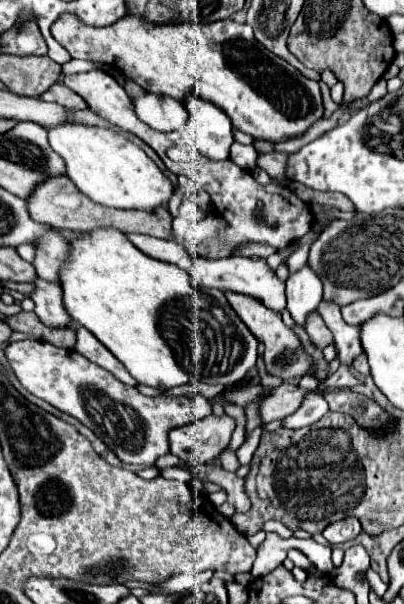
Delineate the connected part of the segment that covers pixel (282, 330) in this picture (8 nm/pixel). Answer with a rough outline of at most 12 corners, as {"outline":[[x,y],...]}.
{"outline":[[224,293],[266,345],[268,373],[288,379],[310,361],[280,315],[250,295]]}

